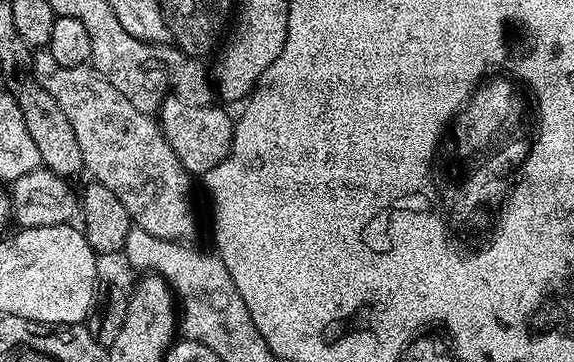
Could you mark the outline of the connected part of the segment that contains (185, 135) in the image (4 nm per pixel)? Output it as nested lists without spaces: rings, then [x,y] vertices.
[[[173,93],[168,94],[157,112],[157,122],[163,130],[165,141],[177,153],[177,161],[192,177],[202,177],[213,165],[217,165],[231,152],[231,142],[235,136],[235,124],[232,116],[227,116],[219,105],[206,107],[205,105],[185,105]]]

